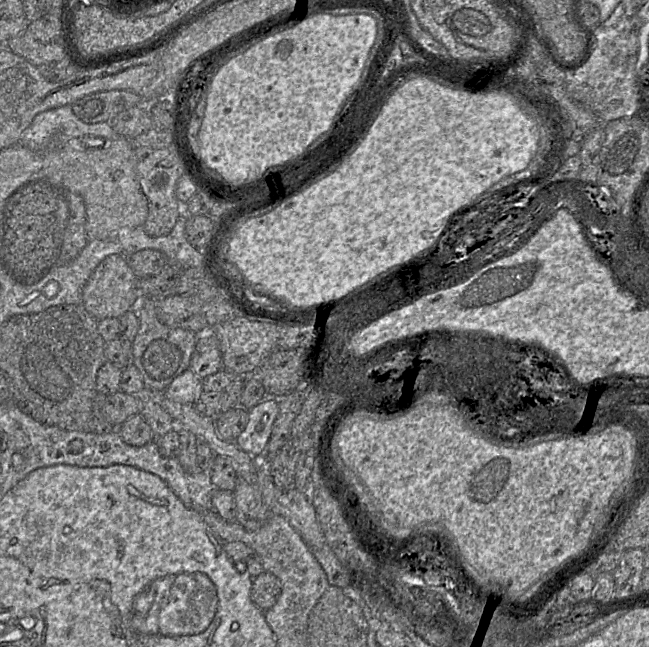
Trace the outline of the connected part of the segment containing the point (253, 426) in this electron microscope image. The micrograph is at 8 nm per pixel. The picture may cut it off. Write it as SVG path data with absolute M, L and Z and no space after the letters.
M270 396L248 410L248 422L235 440L237 445L254 458L262 457L278 412L279 400Z

